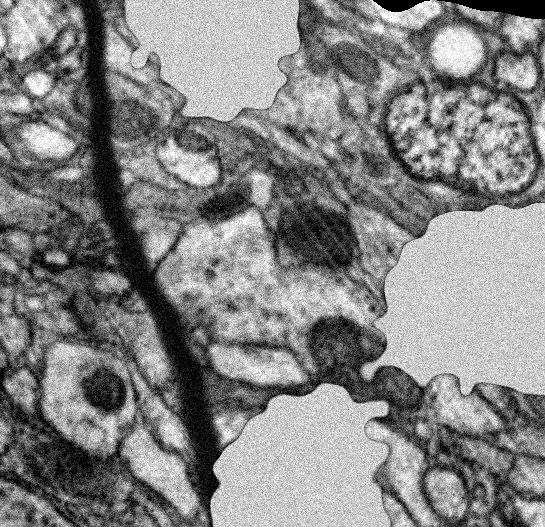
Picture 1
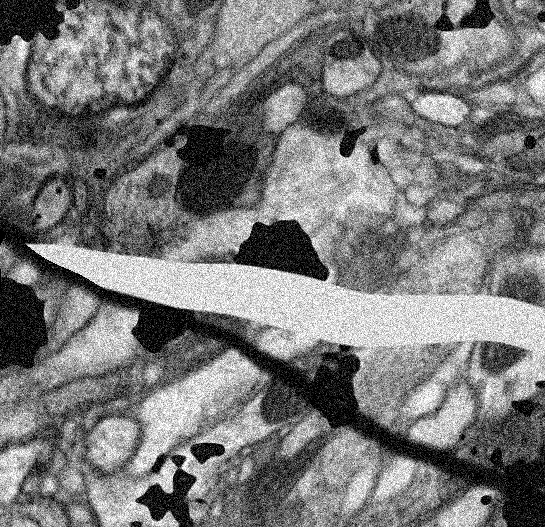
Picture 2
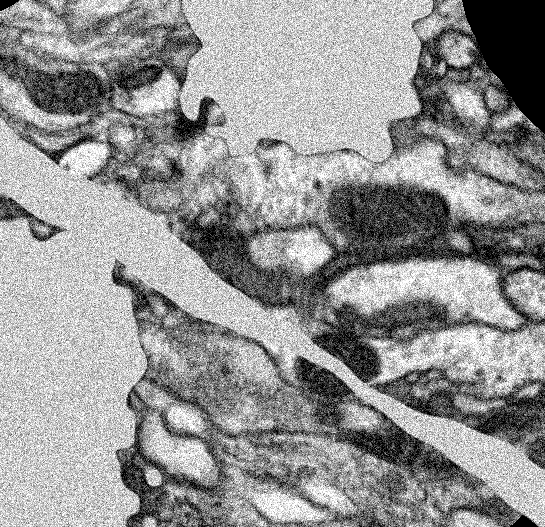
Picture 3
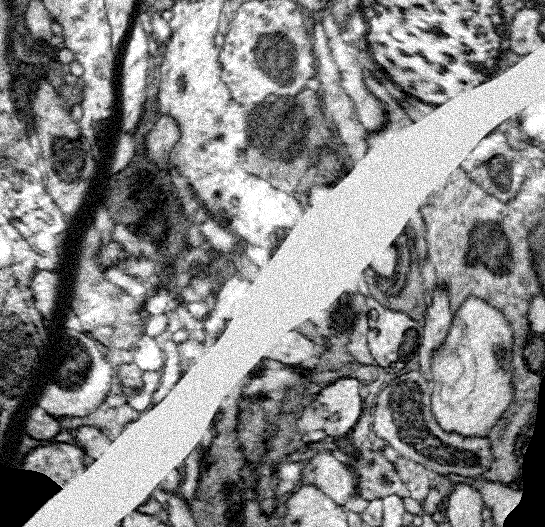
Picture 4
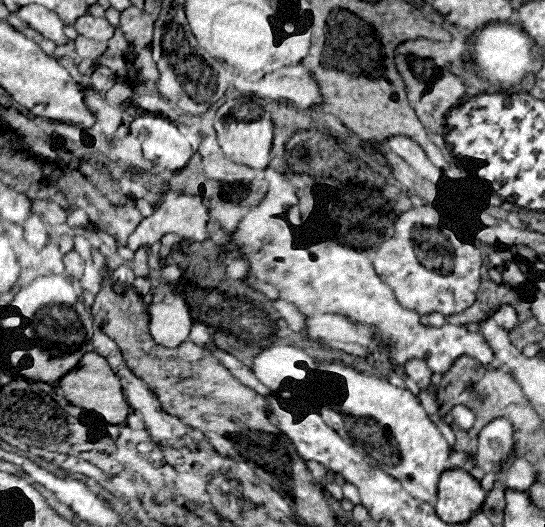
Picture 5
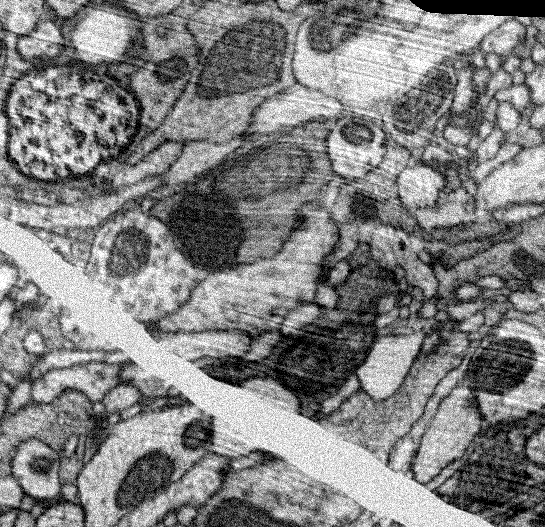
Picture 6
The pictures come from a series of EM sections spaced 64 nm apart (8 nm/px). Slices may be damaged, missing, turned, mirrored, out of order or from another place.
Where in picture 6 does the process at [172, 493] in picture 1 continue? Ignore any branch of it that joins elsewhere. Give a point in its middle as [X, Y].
[453, 430]

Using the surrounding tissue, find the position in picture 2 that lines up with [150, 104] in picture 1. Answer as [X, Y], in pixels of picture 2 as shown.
[385, 16]

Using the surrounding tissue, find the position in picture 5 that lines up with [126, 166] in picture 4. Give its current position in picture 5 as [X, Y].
[273, 349]

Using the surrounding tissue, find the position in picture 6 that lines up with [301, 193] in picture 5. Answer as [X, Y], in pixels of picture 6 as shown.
[287, 204]

